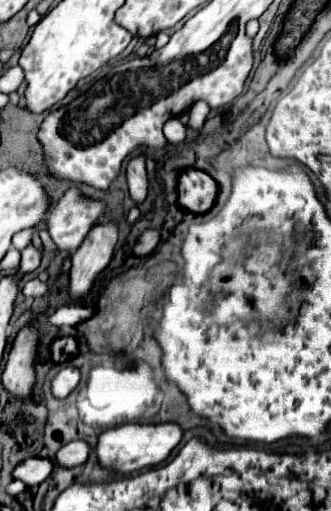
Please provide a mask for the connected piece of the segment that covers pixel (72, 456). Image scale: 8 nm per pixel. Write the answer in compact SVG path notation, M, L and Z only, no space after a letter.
M73 440L67 442L63 448L59 448L59 452L55 454L55 464L65 468L75 468L87 460L87 454L89 454L89 444L83 440Z

